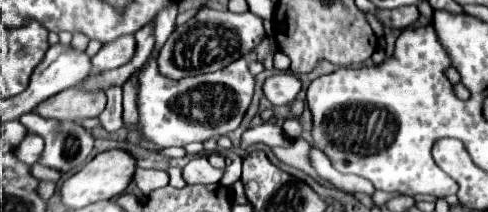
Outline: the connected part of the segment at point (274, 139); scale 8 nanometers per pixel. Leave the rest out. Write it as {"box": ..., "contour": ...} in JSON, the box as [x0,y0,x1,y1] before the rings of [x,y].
{"box":[241,122,293,148],"contour":[[[265,122],[261,126],[255,126],[255,128],[249,128],[243,132],[241,136],[241,146],[243,148],[249,148],[253,144],[265,144],[265,146],[291,146],[293,142],[289,142],[289,138],[285,138],[281,134],[281,128],[271,124],[271,122]]]}

